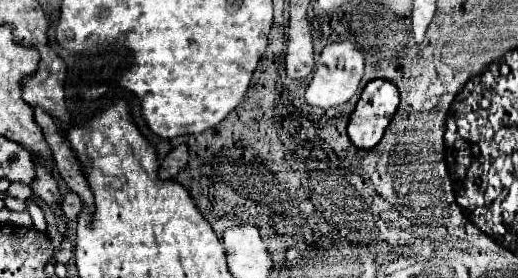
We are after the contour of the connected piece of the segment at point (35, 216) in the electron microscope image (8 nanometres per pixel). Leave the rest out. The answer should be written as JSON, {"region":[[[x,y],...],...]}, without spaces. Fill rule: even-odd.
{"region":[[[26,199],[26,207],[28,207],[28,213],[32,215],[32,221],[34,221],[34,227],[38,231],[46,231],[46,219],[44,219],[44,213],[42,209],[32,201],[32,199]]]}

